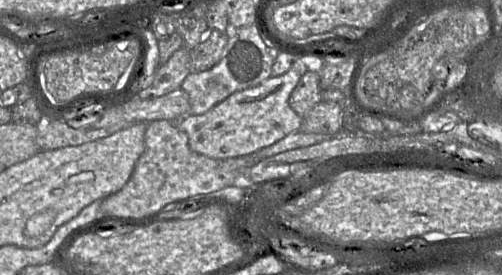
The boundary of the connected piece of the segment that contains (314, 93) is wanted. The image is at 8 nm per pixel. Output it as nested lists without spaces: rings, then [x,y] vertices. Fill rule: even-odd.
[[[306,72],[291,92],[289,104],[300,117],[305,117],[319,102],[321,102],[319,73]]]

